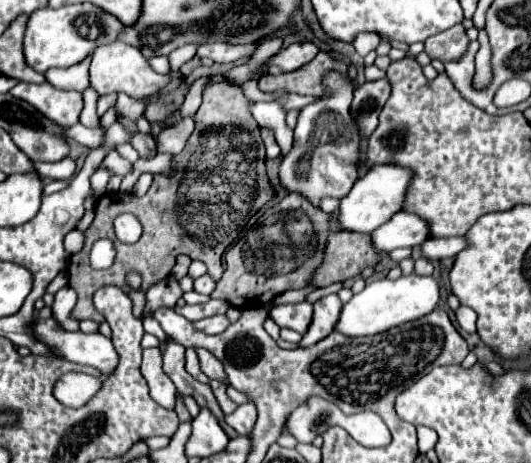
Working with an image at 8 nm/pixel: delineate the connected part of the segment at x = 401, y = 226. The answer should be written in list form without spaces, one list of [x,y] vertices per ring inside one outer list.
[[[401,211],[401,213],[395,213],[391,221],[375,229],[371,237],[373,237],[373,245],[377,245],[379,251],[389,253],[397,247],[421,245],[431,237],[431,231],[425,219],[421,219],[415,213]]]

